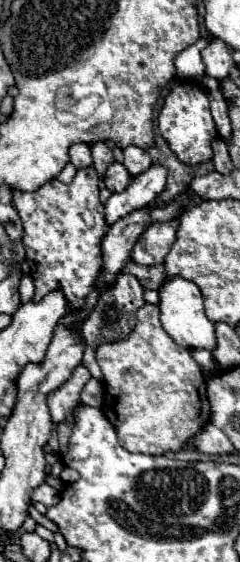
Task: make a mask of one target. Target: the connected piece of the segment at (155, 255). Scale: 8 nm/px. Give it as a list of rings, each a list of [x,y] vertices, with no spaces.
[[[174,220],[174,224],[154,224],[154,228],[148,228],[134,246],[132,260],[142,266],[162,264],[176,240],[176,226],[178,220]]]

